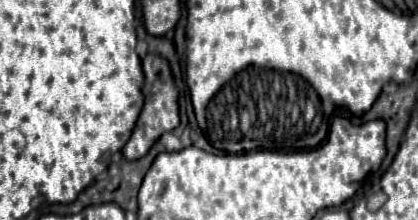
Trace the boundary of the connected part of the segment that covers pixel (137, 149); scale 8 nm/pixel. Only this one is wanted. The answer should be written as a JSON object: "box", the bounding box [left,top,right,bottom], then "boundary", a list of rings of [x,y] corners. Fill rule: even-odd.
{"box":[122,53,180,161],"boundary":[[[148,53],[142,59],[142,71],[144,71],[144,85],[142,85],[144,107],[142,107],[142,113],[140,113],[140,117],[136,121],[132,137],[128,139],[128,143],[122,149],[122,155],[128,161],[136,161],[136,159],[144,157],[150,151],[150,147],[154,145],[154,141],[162,133],[176,129],[178,123],[180,123],[180,117],[178,117],[178,91],[176,91],[176,85],[172,81],[172,73],[170,73],[168,61],[164,57],[160,57],[160,55]]]}

